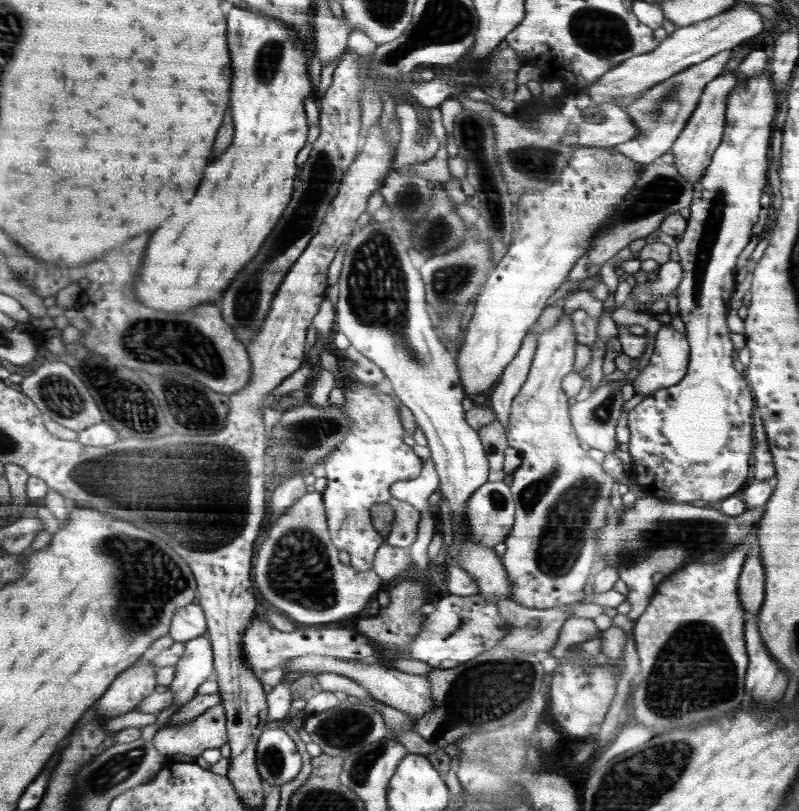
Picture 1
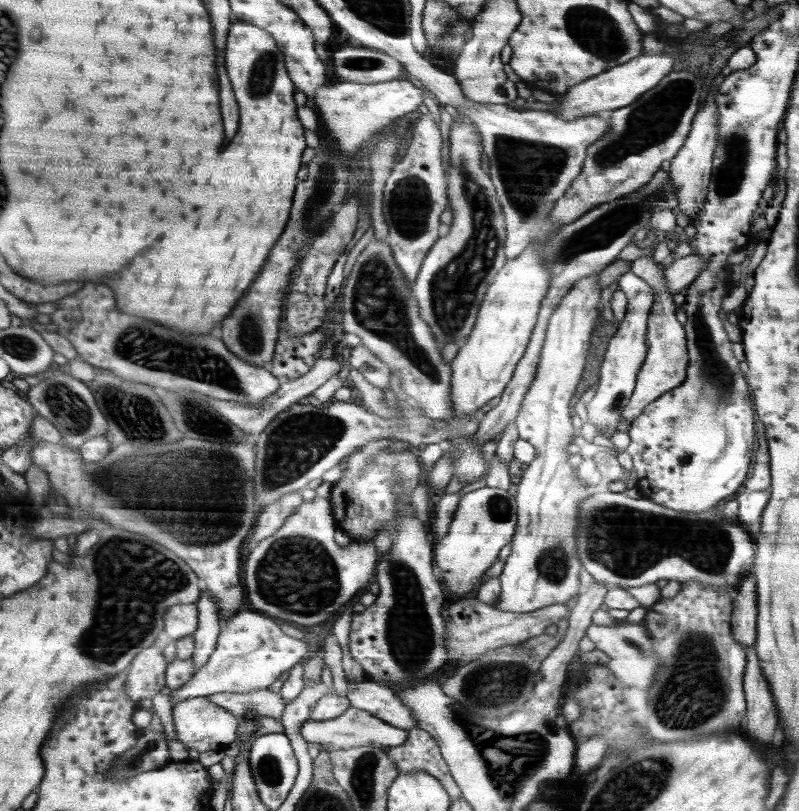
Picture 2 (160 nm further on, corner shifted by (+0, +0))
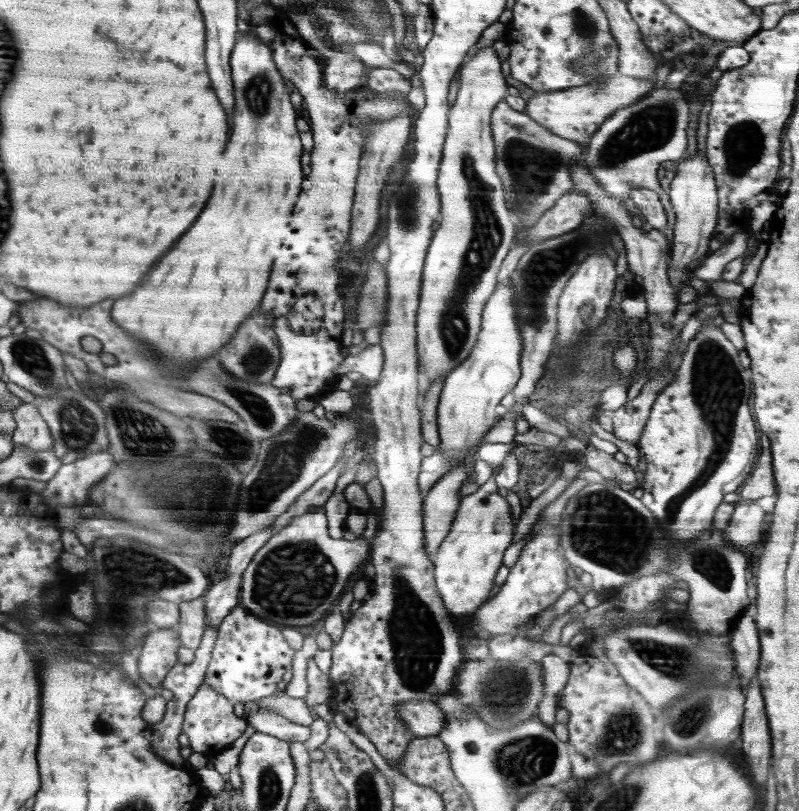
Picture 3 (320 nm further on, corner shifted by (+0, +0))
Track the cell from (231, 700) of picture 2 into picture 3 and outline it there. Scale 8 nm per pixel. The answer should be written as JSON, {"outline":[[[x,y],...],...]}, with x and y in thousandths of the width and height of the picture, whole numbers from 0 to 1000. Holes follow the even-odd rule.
{"outline":[[[347,852],[344,856],[328,861],[328,867],[324,867],[323,872],[317,873],[315,877],[338,874],[370,893],[389,895],[393,887],[390,887],[390,883],[388,882],[388,874],[382,867],[382,863],[363,861],[363,858],[357,855],[350,855],[350,857],[348,857],[349,853],[350,852]]]}

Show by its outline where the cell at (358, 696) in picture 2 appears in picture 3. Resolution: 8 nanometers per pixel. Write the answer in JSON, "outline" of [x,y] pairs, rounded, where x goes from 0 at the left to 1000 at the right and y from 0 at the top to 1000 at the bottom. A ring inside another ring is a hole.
{"outline":[[[509,863],[497,868],[497,879],[523,909],[549,908],[558,890],[556,878],[543,864]]]}

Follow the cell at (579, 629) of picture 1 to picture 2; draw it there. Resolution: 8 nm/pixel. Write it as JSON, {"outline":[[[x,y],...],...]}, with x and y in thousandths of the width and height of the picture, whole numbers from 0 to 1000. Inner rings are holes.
{"outline":[[[804,767],[796,769],[778,768],[771,772],[750,772],[740,768],[735,784],[743,792],[746,799],[761,808],[763,815],[758,819],[778,843],[793,846],[811,852],[814,843],[820,841],[820,831],[825,824],[825,811],[817,801],[817,789]]]}

